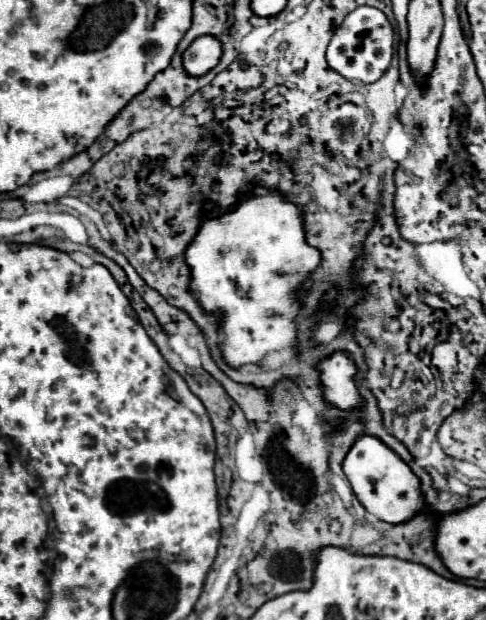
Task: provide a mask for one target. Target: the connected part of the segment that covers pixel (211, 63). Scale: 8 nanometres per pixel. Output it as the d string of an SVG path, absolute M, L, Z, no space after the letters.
M198 37L182 55L184 71L192 77L200 77L214 69L222 57L222 45L216 37Z

